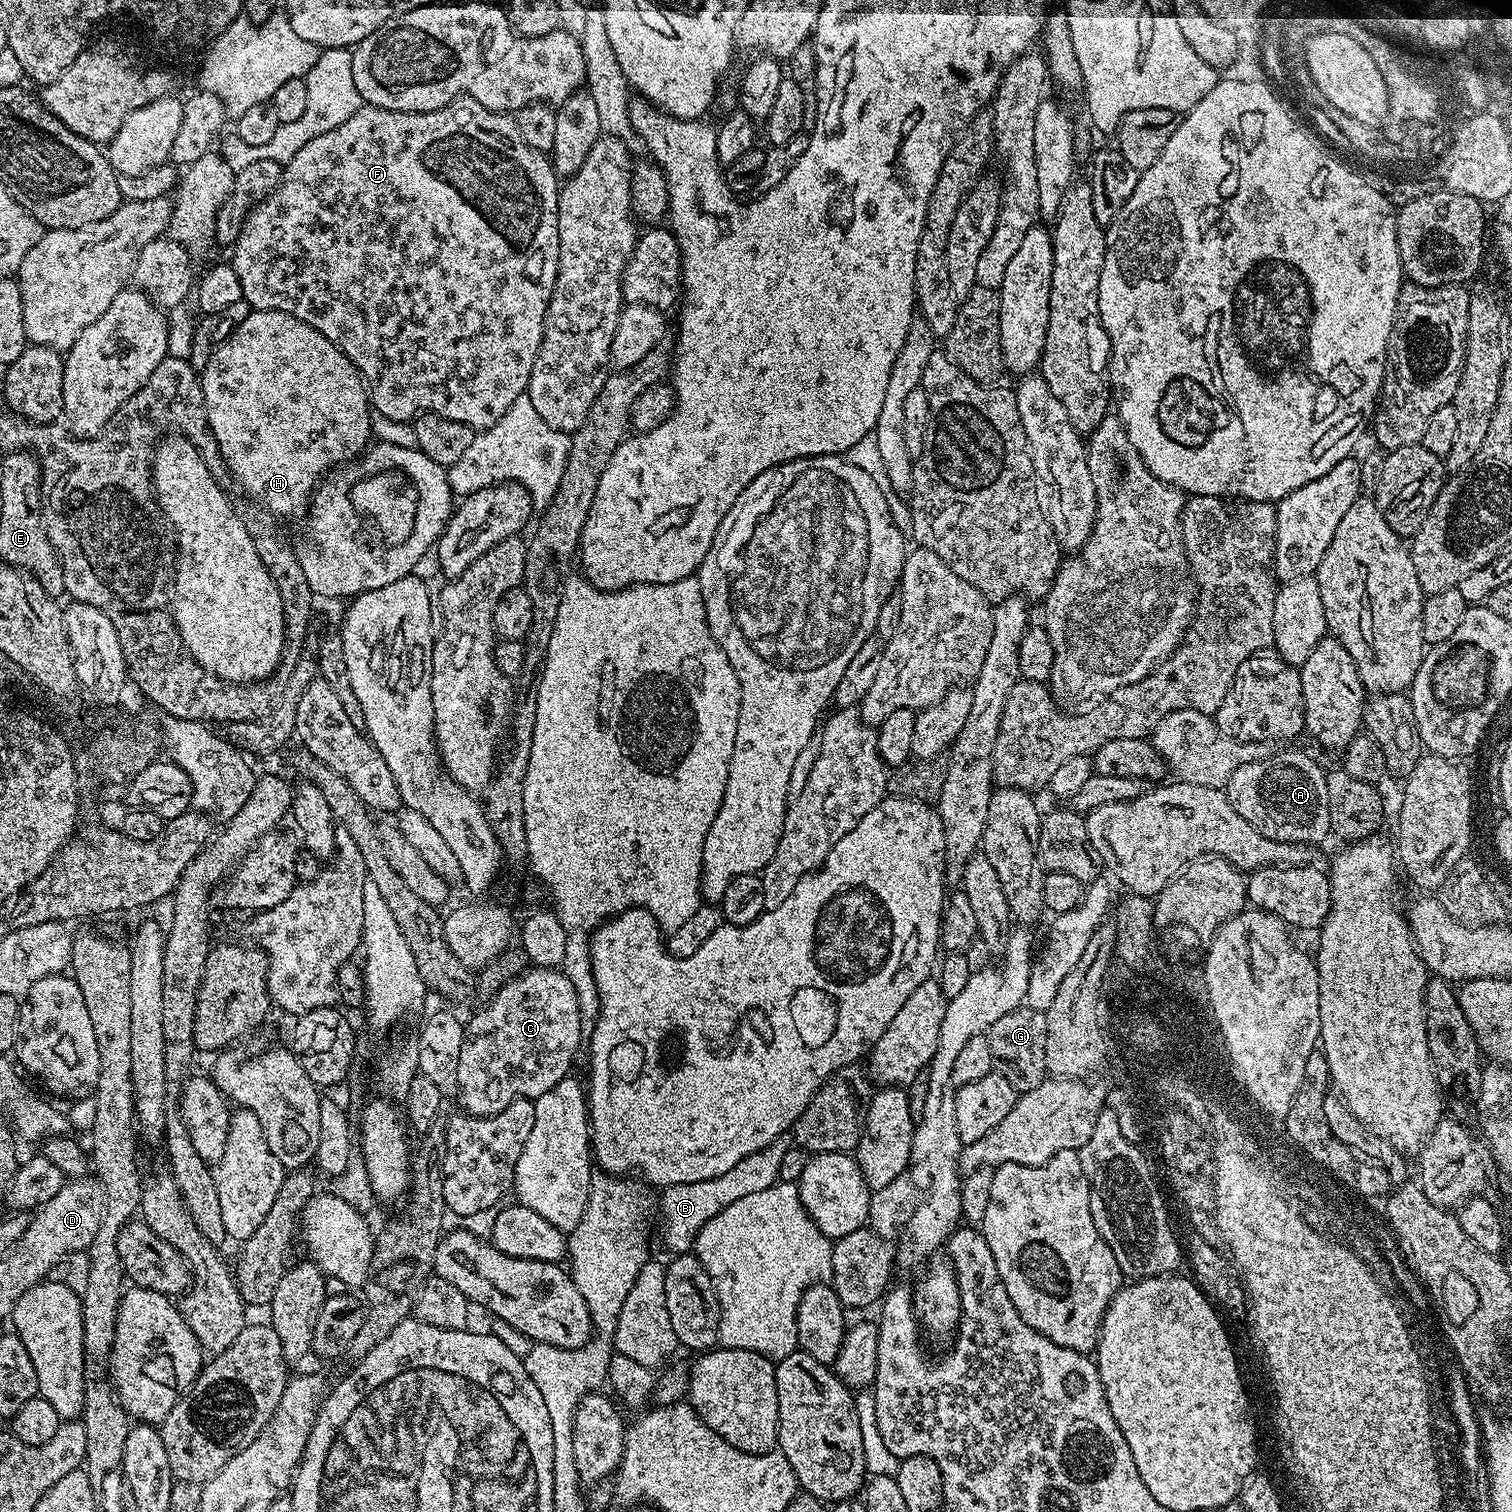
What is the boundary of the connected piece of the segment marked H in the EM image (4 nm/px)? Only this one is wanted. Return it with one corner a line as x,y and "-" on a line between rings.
255,310
251,312
246,322
242,322
235,328
230,338
226,338
226,342
222,342
218,350
214,350
210,362
206,362
199,377
208,415
208,425
213,438
216,439
216,444
220,447
227,475
229,477
232,475
240,483
241,490
246,495
253,496
256,499
253,501
274,517
303,517
308,511
308,501
311,500
313,491
322,477
331,472
333,468
356,459
369,447
373,439
372,417
374,412
370,407
370,393
364,379
360,377
360,371
354,366
354,362
350,362
350,358
346,358
346,354
342,354
342,350
338,350
338,346
334,346
334,342
330,342
330,338
323,336
314,326
285,312
257,312

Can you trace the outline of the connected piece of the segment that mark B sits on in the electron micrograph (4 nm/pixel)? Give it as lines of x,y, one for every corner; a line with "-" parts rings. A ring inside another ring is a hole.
785,1134
776,1139
770,1146
750,1154
750,1158
742,1158
738,1166
726,1170
726,1174
718,1174
718,1178
710,1178
706,1182
690,1182
663,1189
658,1196
658,1216
660,1212
660,1232
664,1235
664,1244
672,1254
688,1254
693,1251
698,1230
714,1218
714,1214
722,1214
730,1202
738,1202
738,1198
746,1198
750,1194
759,1194
770,1186
777,1184
782,1170
782,1158
786,1150
793,1147
791,1135

